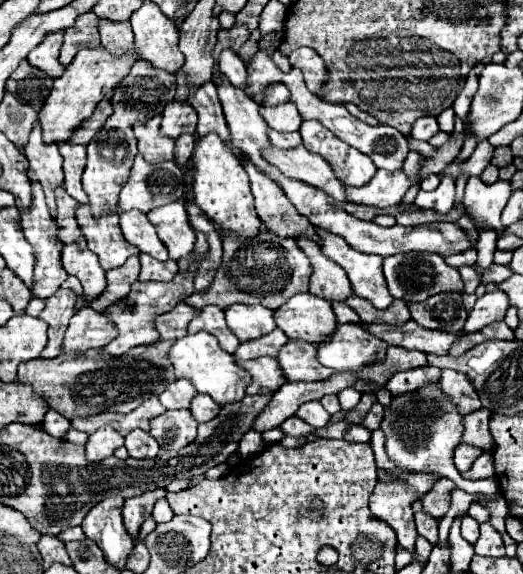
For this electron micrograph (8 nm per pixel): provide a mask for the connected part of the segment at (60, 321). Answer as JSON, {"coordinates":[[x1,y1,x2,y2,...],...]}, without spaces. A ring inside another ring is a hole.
{"coordinates":[[60,288,52,298,46,298,44,312,40,312,38,316,48,324,48,344,40,354,42,358,56,358,60,354,60,344,64,340,68,320,74,314,74,304,76,304,74,292,64,288]]}

